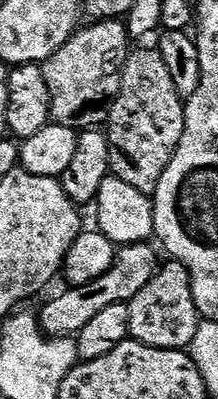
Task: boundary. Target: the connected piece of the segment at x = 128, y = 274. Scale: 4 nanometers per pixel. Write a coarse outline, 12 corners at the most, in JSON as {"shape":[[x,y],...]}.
{"shape":[[150,242],[119,247],[96,282],[52,297],[43,332],[73,337],[100,310],[129,304],[158,271]]}

